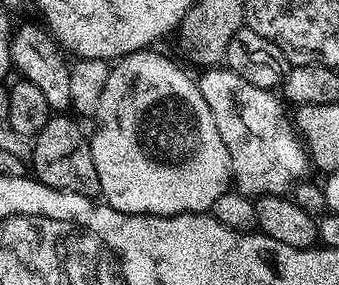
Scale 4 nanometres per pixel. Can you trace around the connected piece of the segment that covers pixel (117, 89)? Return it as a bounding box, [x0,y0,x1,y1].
[90,49,221,215]

